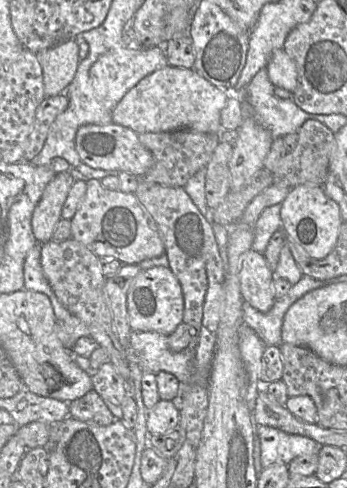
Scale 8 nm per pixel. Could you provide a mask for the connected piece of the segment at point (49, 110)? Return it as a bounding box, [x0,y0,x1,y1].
[23,95,69,161]

